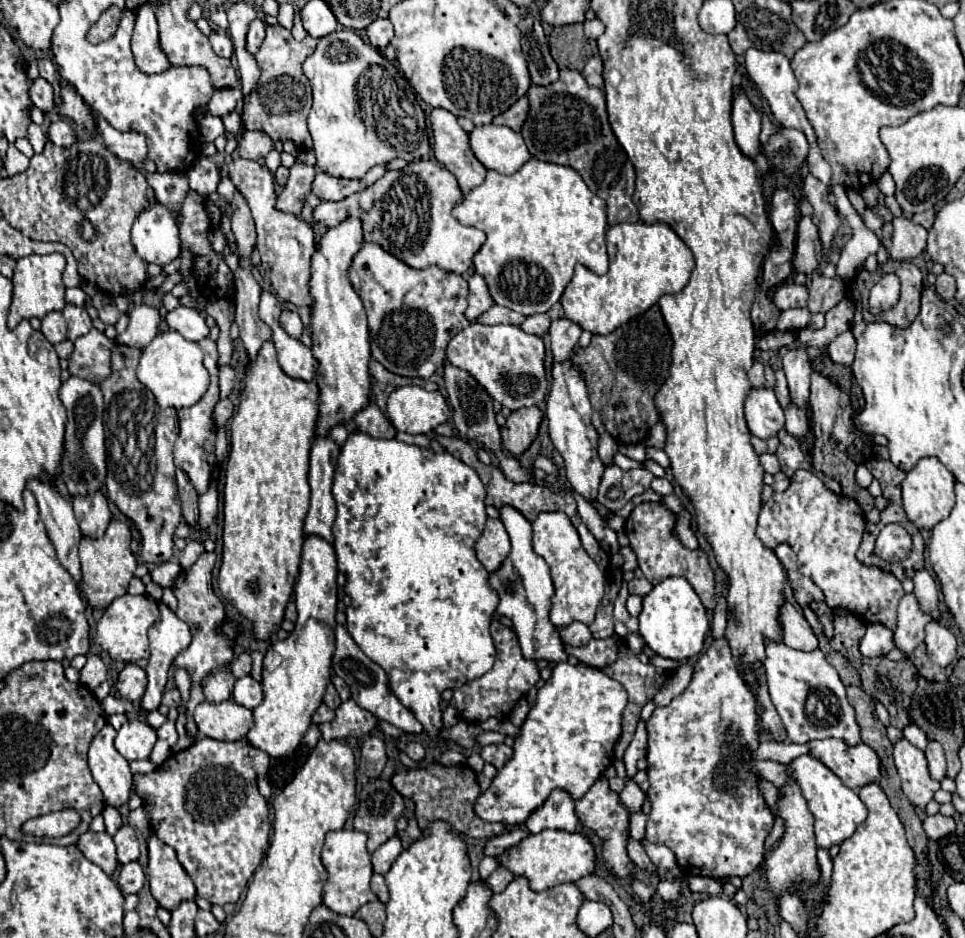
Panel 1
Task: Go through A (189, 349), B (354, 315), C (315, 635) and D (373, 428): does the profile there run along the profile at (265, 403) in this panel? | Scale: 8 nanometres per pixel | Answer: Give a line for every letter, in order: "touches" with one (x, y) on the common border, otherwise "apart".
A: apart
B: touches (318, 406)
C: touches (299, 567)
D: apart

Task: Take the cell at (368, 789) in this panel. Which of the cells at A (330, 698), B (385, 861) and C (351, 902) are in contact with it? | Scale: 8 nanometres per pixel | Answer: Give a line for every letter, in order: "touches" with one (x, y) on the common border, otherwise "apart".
A: apart
B: touches (384, 841)
C: touches (367, 837)

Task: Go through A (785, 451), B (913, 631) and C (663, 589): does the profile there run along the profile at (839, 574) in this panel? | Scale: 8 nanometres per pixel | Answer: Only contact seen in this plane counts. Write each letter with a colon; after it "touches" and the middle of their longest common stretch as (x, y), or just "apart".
A: touches (795, 471)
B: touches (896, 611)
C: apart

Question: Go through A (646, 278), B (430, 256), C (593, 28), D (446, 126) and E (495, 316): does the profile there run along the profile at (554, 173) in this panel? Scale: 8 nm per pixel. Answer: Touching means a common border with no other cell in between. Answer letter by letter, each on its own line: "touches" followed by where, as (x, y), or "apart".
A: touches (590, 269)
B: touches (469, 225)
C: apart
D: touches (478, 185)
E: touches (510, 309)

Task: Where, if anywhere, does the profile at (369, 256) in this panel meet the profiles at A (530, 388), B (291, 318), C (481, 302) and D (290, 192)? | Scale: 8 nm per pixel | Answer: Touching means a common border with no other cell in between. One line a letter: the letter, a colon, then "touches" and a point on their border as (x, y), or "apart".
A: touches (451, 339)
B: apart
C: touches (467, 301)
D: apart

